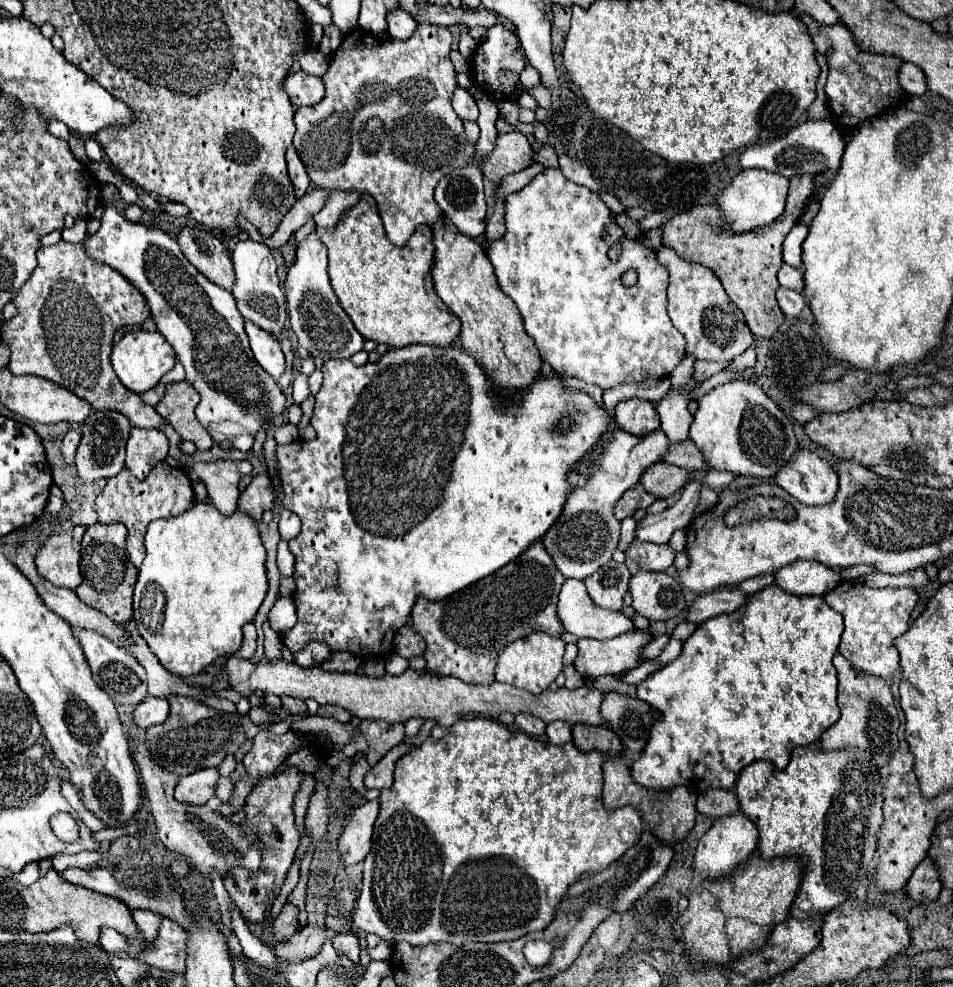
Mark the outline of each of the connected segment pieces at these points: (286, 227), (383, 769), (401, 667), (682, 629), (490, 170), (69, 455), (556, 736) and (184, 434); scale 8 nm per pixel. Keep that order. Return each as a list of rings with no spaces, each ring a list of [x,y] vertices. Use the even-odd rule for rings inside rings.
[[[314,188],[314,190],[308,190],[302,198],[296,200],[296,204],[290,208],[290,212],[282,218],[278,230],[266,238],[264,242],[270,246],[270,248],[278,248],[278,244],[286,244],[290,240],[290,236],[302,226],[306,224],[306,220],[310,220],[316,212],[320,212],[326,204],[330,196],[330,190],[324,190],[324,188]]]
[[[396,746],[394,750],[390,750],[376,766],[372,766],[368,770],[368,774],[364,776],[364,784],[366,788],[382,790],[392,786],[392,774],[394,774],[394,764],[400,756],[404,756],[410,748],[408,746]]]
[[[394,654],[394,656],[386,662],[386,672],[392,674],[392,676],[402,674],[406,668],[408,668],[408,660],[402,658],[402,656],[398,656],[398,654]]]
[[[680,622],[676,628],[674,628],[674,632],[670,634],[670,636],[674,636],[676,640],[680,640],[680,642],[684,642],[692,632],[694,632],[694,624],[690,624],[690,622]]]
[[[498,132],[496,148],[490,152],[490,162],[484,158],[484,176],[494,184],[500,184],[506,174],[524,170],[532,164],[532,148],[522,132]]]
[[[68,430],[68,434],[62,440],[62,456],[68,464],[74,464],[78,442],[80,442],[80,432],[78,430]]]
[[[556,720],[556,722],[550,722],[546,726],[546,734],[548,734],[548,740],[552,744],[566,744],[572,740],[572,734],[570,734],[572,726],[568,722],[562,722],[562,720]]]
[[[186,380],[172,382],[166,386],[164,398],[156,404],[156,412],[168,420],[168,424],[180,434],[182,440],[194,442],[198,450],[210,450],[212,438],[194,414],[198,402],[200,394],[192,388],[192,384]]]

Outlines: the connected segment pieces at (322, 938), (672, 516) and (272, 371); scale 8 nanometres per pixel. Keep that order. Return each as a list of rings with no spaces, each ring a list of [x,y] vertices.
[[[306,926],[302,932],[296,932],[282,948],[278,948],[276,956],[286,962],[300,962],[306,958],[314,958],[326,940],[328,940],[326,928]]]
[[[690,482],[684,488],[680,500],[672,508],[666,508],[662,514],[656,516],[644,516],[638,522],[636,538],[642,542],[666,544],[676,528],[686,528],[690,524],[692,518],[690,514],[698,506],[698,502],[700,502],[700,484]]]
[[[244,322],[246,334],[250,338],[250,348],[254,352],[256,362],[274,378],[278,380],[284,374],[284,354],[280,350],[280,342],[270,336],[268,332],[264,332],[262,328],[258,328],[252,322]]]

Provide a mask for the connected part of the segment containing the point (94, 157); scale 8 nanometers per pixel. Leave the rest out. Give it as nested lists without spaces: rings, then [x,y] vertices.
[[[94,138],[86,140],[86,154],[88,154],[88,158],[92,162],[100,162],[102,160],[102,148],[100,148],[100,144]]]

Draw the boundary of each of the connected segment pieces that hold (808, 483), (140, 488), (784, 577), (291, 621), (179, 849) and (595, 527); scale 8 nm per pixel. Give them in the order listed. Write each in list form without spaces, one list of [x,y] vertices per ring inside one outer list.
[[[798,448],[772,482],[784,488],[798,502],[812,506],[828,504],[838,490],[838,474],[826,460],[808,448]]]
[[[158,462],[150,470],[146,480],[138,480],[136,476],[132,476],[132,472],[128,468],[122,468],[120,474],[116,474],[114,478],[108,478],[104,490],[96,498],[96,512],[98,512],[100,524],[122,522],[128,528],[126,556],[136,568],[140,568],[140,564],[146,556],[146,550],[144,550],[146,526],[158,518],[178,516],[192,504],[194,504],[194,490],[192,490],[192,482],[190,482],[186,470],[172,468],[166,462]]]
[[[798,560],[776,572],[776,584],[798,596],[824,596],[826,592],[834,590],[840,582],[842,578],[836,570],[830,570],[828,566],[810,560]]]
[[[278,598],[278,602],[274,604],[274,608],[270,610],[268,616],[270,616],[272,630],[278,632],[278,634],[294,628],[294,624],[298,622],[294,598]]]
[[[136,740],[136,744],[132,746],[132,758],[140,774],[142,792],[150,802],[150,812],[158,838],[170,852],[174,852],[178,858],[184,858],[192,868],[200,872],[204,880],[212,880],[212,872],[216,872],[224,880],[226,876],[230,876],[230,868],[236,866],[248,868],[250,872],[260,870],[262,852],[246,840],[246,834],[238,824],[228,822],[222,814],[212,812],[208,806],[194,806],[178,802],[174,798],[174,788],[180,776],[168,772],[166,768],[160,768],[144,740]]]
[[[614,430],[612,440],[594,464],[594,474],[588,478],[588,484],[584,488],[572,490],[562,510],[562,518],[558,518],[558,522],[554,522],[542,538],[546,552],[552,556],[554,564],[566,578],[584,580],[612,558],[612,552],[616,550],[620,538],[620,522],[612,514],[616,500],[640,482],[646,468],[664,460],[670,446],[672,442],[662,430],[650,432],[646,436],[634,436],[624,430]]]

